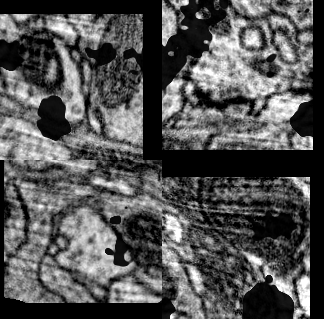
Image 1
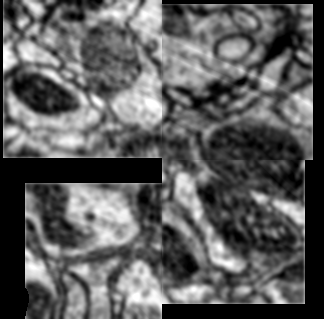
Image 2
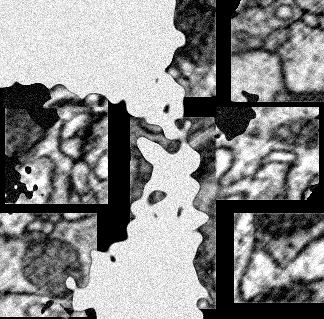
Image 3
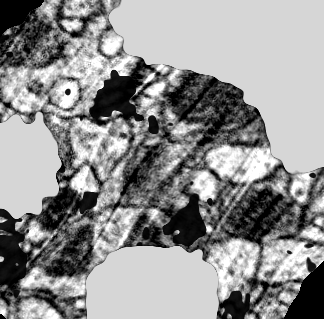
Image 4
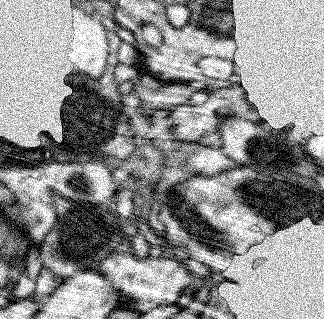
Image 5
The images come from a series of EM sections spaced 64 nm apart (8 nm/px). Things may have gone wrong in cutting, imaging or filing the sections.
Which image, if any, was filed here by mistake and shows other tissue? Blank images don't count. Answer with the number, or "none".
none

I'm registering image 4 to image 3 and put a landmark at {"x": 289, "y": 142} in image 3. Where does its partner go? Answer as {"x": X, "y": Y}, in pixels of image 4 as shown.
{"x": 56, "y": 38}

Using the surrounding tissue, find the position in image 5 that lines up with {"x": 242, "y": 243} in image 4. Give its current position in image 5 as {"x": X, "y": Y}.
{"x": 117, "y": 261}

